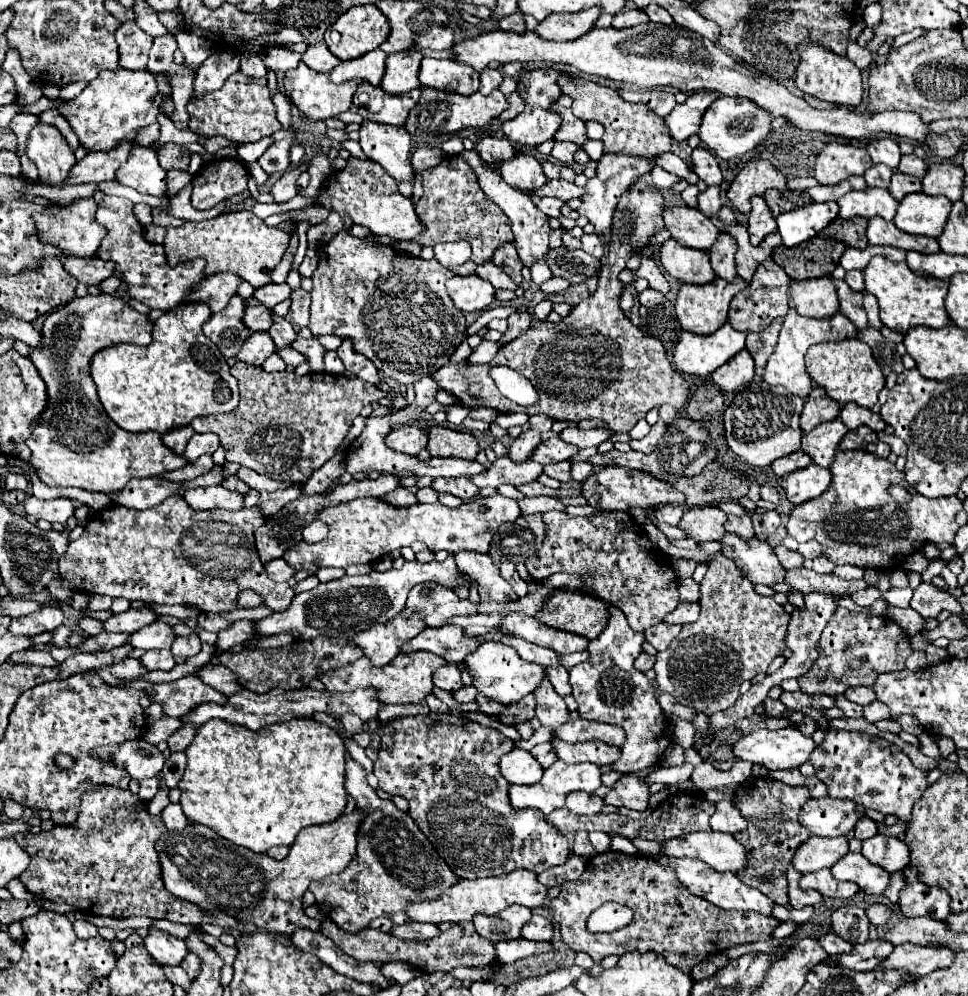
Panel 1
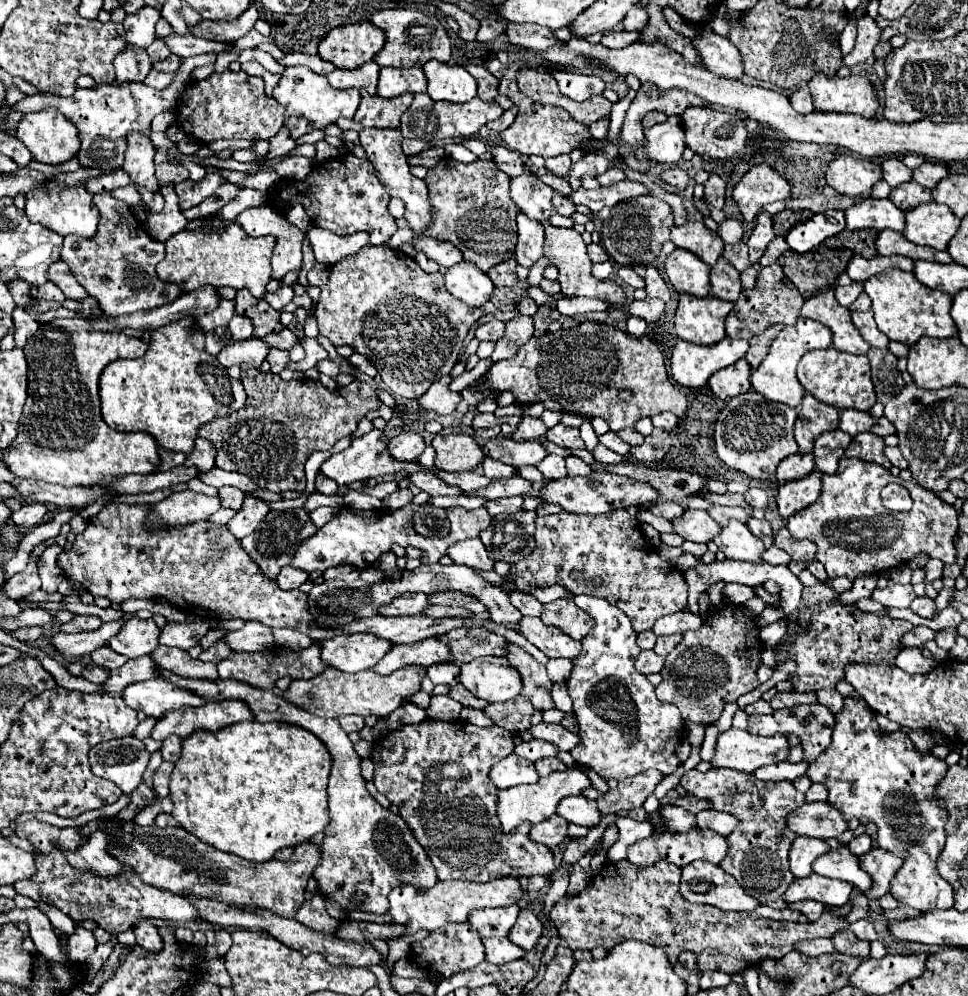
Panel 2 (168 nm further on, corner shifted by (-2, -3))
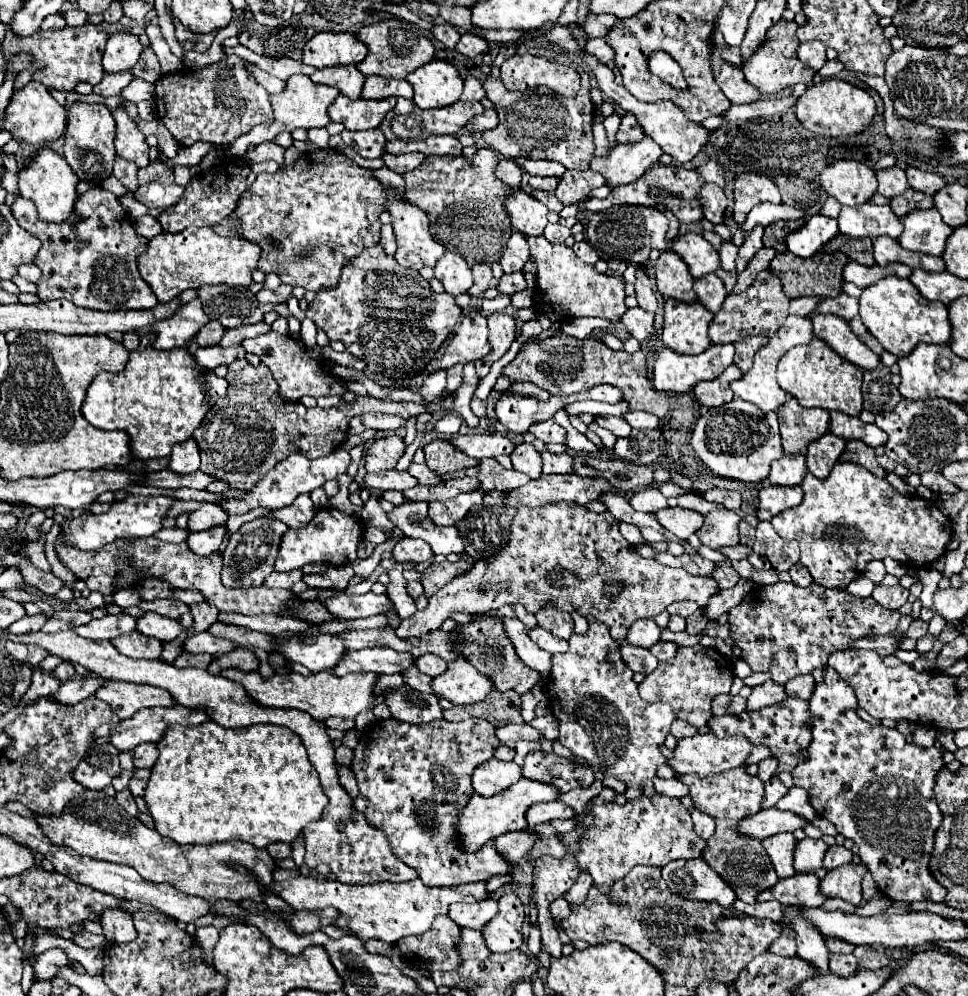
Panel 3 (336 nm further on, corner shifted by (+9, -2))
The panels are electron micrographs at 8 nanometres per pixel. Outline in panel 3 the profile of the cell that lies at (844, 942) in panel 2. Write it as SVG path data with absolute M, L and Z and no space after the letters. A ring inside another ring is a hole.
M830 954L830 970L838 976L848 976L858 968L852 954Z

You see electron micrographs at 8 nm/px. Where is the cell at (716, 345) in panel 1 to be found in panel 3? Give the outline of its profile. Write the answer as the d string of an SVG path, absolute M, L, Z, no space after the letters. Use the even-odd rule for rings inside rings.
M712 344L708 350L696 356L686 356L678 354L670 348L664 348L658 354L658 360L654 362L654 388L660 392L690 392L698 382L702 380L712 380L724 372L726 366L732 364L734 358L734 346L732 344Z

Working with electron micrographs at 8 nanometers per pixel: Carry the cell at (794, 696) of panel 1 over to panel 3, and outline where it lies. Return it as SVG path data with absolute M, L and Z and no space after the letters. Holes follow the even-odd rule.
M768 680L762 686L756 686L748 698L748 710L760 710L764 706L772 706L778 702L784 702L788 698L784 686L774 684L772 680Z

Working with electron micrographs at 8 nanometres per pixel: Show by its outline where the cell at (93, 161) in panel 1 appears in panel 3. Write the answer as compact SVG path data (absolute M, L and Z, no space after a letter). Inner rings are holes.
M134 77L130 84L123 88L121 96L137 104L140 101L154 99L155 87L152 83Z

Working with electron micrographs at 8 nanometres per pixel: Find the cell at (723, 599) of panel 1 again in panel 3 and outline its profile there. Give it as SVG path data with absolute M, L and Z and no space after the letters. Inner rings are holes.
M678 646L678 652L672 660L660 662L658 668L644 678L638 686L640 696L646 702L666 702L672 706L674 714L688 724L702 728L712 718L712 700L718 694L728 694L734 680L732 660L720 652L710 650L686 650L686 646Z

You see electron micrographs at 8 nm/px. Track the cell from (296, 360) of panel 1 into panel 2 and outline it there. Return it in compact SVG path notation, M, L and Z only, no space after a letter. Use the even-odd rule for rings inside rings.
M271 347L267 353L267 361L271 363L273 373L281 373L289 365L289 351L281 351L281 349Z

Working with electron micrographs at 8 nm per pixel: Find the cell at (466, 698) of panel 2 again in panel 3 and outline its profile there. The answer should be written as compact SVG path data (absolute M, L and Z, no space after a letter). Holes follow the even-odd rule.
M412 664L412 668L410 668L408 672L404 672L402 676L404 676L404 680L406 680L406 684L408 684L410 688L414 688L414 690L418 690L418 692L434 694L434 690L432 690L432 678L430 678L430 676L424 676L422 672L418 672L416 664Z

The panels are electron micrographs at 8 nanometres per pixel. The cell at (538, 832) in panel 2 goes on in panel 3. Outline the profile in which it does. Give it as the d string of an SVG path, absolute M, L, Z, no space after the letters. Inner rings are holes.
M526 828L520 832L508 832L508 834L502 834L496 838L496 850L510 862L518 862L532 850L532 846L538 840L540 840L540 836L536 832L532 832L532 828Z

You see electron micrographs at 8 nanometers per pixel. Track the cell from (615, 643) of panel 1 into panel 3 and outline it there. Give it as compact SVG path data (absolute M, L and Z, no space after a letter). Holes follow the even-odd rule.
M588 616L588 630L584 634L572 634L568 638L568 652L554 654L552 656L552 670L550 670L550 684L548 684L548 698L552 704L554 716L560 720L560 736L558 742L568 748L580 762L590 764L594 768L600 768L618 780L628 782L630 780L654 780L660 766L666 764L666 758L662 754L664 738L670 734L670 726L676 720L672 708L668 704L650 704L644 702L638 694L638 684L632 680L634 672L628 668L628 664L622 660L620 654L620 642L612 640L610 628L596 620L594 616Z

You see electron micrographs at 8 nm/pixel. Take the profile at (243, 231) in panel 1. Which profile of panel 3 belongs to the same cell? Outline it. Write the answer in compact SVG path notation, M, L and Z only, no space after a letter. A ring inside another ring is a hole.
M186 228L180 234L158 234L148 242L148 250L140 256L140 274L150 284L158 302L164 304L188 288L206 284L244 286L252 284L252 272L260 260L260 246L240 236L220 236L212 228Z

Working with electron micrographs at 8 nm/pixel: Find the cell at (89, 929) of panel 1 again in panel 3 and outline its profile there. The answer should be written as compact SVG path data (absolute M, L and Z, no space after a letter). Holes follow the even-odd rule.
M62 948L46 950L44 954L38 956L38 964L34 968L36 980L50 980L50 978L54 978L56 970L60 966L66 966L66 964L68 964L68 954Z

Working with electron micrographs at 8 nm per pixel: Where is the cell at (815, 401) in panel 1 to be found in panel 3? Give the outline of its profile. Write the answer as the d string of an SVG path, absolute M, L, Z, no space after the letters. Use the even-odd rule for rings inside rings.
M790 398L776 414L786 454L806 454L808 444L818 440L830 424L828 410L800 406L796 398Z

